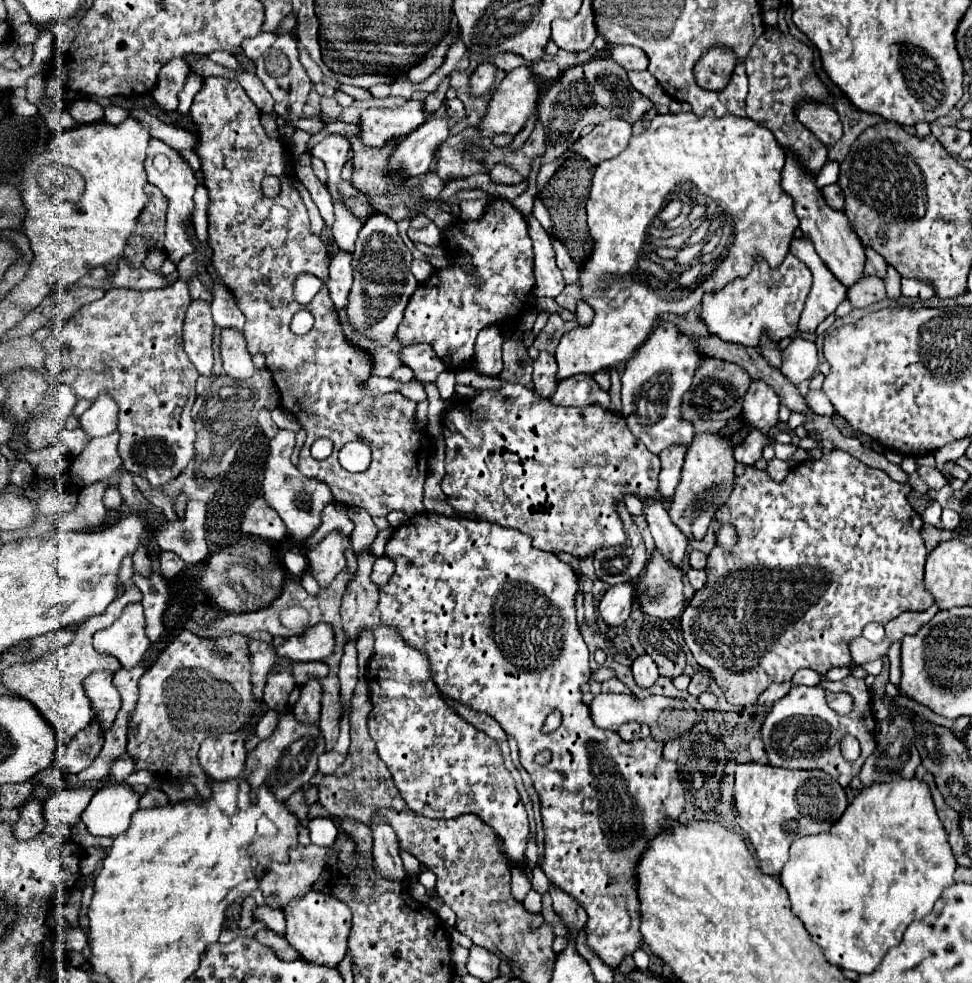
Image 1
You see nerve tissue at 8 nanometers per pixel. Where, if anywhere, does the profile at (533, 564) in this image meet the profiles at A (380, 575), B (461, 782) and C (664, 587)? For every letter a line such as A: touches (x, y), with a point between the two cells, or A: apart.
A: touches (393, 569)
B: touches (417, 650)
C: apart

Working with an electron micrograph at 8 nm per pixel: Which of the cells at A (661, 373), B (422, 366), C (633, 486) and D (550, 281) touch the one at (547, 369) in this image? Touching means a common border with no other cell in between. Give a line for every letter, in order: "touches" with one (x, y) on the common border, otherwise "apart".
A: apart
B: apart
C: touches (540, 396)
D: apart

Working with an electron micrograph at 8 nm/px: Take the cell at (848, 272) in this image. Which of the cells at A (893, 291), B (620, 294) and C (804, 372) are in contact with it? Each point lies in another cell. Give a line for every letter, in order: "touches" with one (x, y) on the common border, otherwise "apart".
A: apart
B: touches (787, 191)
C: apart

